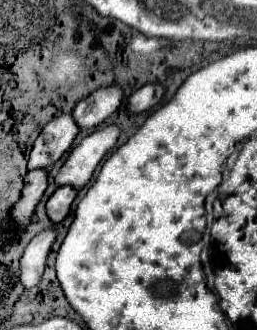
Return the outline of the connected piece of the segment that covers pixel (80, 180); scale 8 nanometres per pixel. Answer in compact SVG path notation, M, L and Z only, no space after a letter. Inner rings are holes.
M108 125L84 137L82 143L78 143L70 151L62 169L54 177L56 187L70 185L74 189L82 189L92 179L94 169L98 167L102 157L116 145L118 135L120 135L120 129L116 125Z

